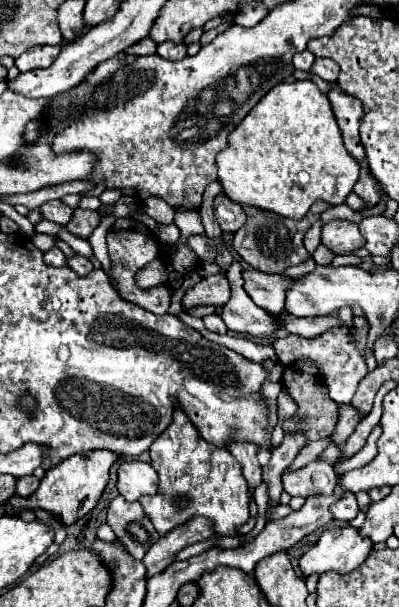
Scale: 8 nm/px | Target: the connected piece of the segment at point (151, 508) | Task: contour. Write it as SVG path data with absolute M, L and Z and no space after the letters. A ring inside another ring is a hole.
M174 408L170 426L150 446L150 458L152 468L160 476L160 486L154 496L142 496L140 504L160 536L194 516L214 520L214 530L222 536L236 536L236 528L248 522L248 504L252 494L246 478L242 476L242 466L228 448L208 444L182 408ZM182 496L190 498L186 508L178 508L174 504L174 500Z

